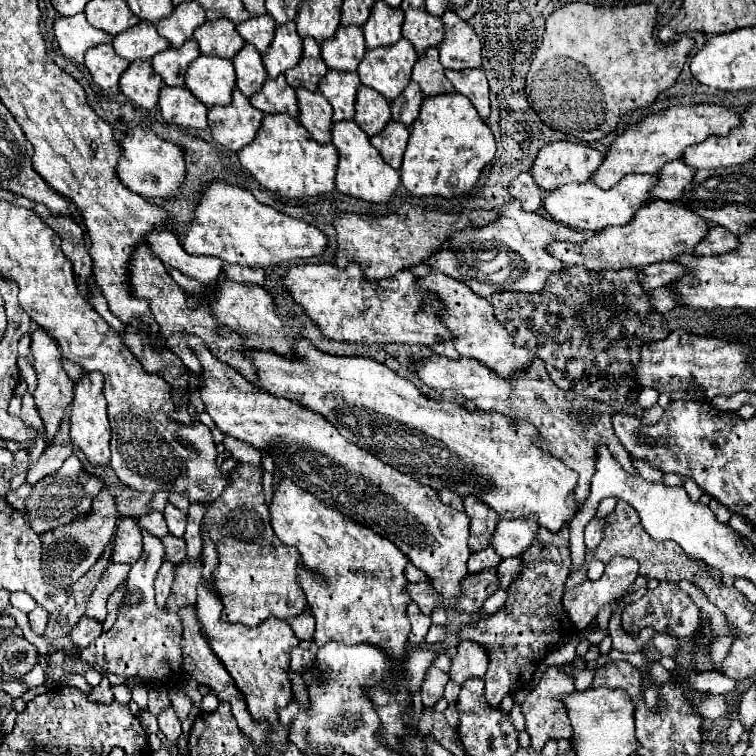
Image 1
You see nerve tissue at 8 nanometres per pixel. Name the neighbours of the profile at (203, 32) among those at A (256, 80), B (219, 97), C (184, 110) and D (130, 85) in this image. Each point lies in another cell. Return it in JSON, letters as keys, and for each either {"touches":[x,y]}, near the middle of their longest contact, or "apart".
{"A":{"touches":[238,51]},"B":{"touches":[216,57]},"C":"apart","D":"apart"}

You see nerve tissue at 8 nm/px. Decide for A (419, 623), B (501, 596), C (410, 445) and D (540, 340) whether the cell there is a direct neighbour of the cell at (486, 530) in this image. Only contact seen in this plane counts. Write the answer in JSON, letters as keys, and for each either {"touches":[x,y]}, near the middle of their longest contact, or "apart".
{"A":"apart","B":"apart","C":{"touches":[485,503]},"D":"apart"}

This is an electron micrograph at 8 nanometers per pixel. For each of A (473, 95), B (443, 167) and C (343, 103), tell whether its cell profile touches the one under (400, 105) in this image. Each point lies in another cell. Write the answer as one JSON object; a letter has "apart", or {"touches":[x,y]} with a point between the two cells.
{"A":"apart","B":{"touches":[419,113]},"C":"apart"}

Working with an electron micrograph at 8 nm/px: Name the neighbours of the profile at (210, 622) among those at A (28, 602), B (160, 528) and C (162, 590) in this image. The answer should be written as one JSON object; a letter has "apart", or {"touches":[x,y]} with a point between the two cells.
{"A":"apart","B":"apart","C":"apart"}

